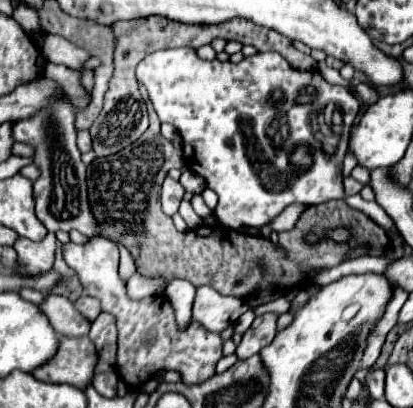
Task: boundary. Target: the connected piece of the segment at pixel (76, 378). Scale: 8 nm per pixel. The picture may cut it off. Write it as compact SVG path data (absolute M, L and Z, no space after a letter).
M61 337L59 353L53 361L33 371L39 381L67 383L77 389L87 389L93 383L99 353L89 337Z

